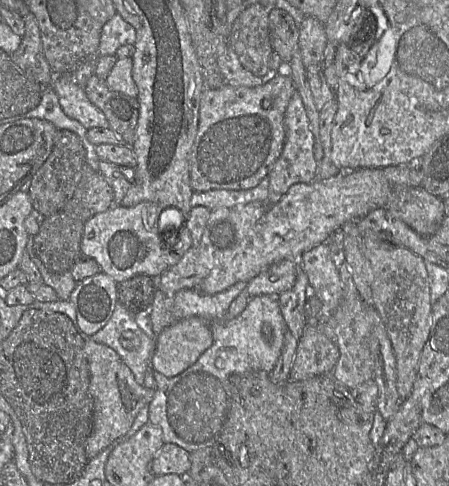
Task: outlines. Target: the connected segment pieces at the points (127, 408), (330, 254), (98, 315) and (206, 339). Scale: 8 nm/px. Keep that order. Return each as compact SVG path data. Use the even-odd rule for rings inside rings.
M85 341L84 352L90 373L90 394L94 403L93 431L86 444L86 455L91 460L129 431L140 410L149 406L153 400L155 390L138 384L132 371L111 347Z
M321 243L305 251L298 259L299 267L307 274L311 295L319 299L324 314L331 314L342 303L344 291L339 266L344 260L341 246Z
M103 272L76 282L70 295L80 329L93 335L110 320L118 302L118 283Z
M188 317L165 328L157 338L153 369L175 377L192 366L212 345L210 324L200 317Z

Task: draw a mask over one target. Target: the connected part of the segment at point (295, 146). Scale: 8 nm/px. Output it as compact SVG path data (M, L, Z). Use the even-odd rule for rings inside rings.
M295 91L284 115L286 137L280 157L271 166L269 178L269 205L278 203L288 192L289 188L298 183L311 183L318 176L318 162L314 154L315 139L310 129L302 98L298 91Z

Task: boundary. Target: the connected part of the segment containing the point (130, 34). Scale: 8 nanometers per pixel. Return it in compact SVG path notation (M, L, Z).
M119 13L107 21L101 29L97 56L115 55L123 45L134 45L136 32L132 25L126 22Z

